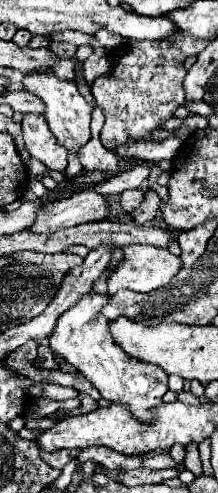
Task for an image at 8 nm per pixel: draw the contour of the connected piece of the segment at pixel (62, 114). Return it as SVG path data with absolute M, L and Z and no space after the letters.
M27 73L23 75L23 89L37 95L43 105L45 105L45 121L49 123L51 133L57 137L57 141L61 141L61 145L67 147L67 151L79 153L81 145L85 145L91 139L91 131L89 131L89 121L91 121L91 111L93 107L89 107L89 103L79 95L75 81L69 79L59 79L53 73Z

